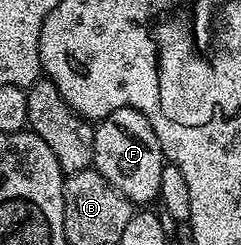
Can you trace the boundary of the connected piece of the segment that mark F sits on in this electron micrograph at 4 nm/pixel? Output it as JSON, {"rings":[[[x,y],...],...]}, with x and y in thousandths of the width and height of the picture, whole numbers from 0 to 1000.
{"rings":[[[502,437],[423,482],[394,510],[386,633],[386,686],[465,767],[564,841],[606,841],[593,837],[606,820],[639,824],[656,808],[685,645],[651,567],[651,535],[635,535],[635,502],[618,502],[585,453],[552,437]]]}

